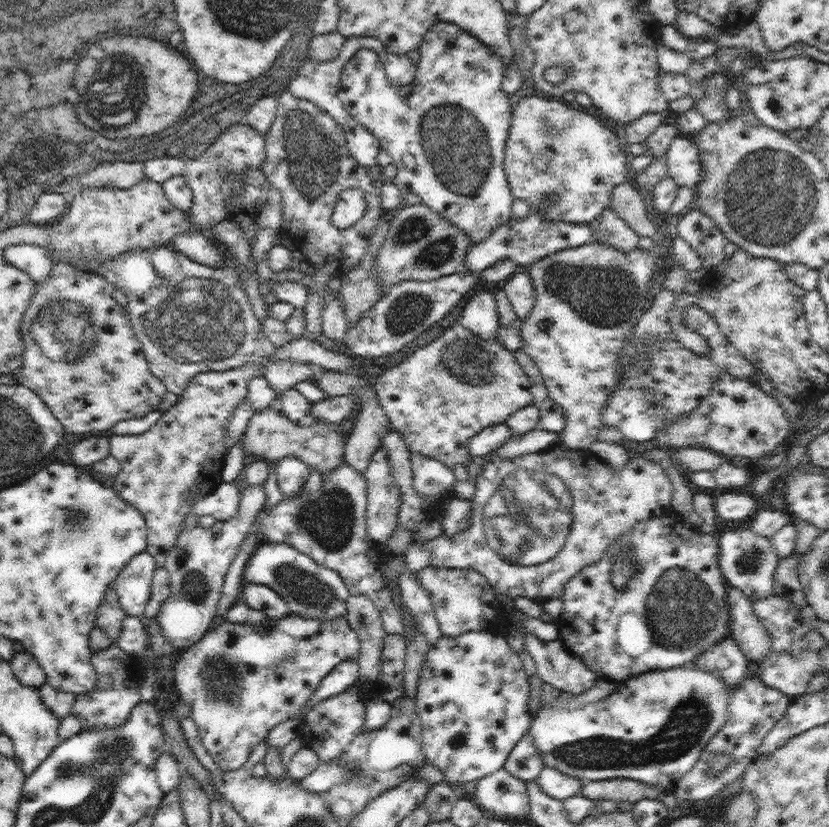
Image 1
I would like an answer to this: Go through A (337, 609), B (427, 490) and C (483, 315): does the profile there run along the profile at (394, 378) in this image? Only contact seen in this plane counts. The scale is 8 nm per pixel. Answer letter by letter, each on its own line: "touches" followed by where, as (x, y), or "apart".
A: apart
B: touches (432, 458)
C: touches (475, 333)

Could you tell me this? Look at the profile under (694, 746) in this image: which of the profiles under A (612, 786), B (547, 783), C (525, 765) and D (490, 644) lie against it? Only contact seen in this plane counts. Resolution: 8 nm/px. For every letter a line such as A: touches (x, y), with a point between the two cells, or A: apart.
A: touches (621, 777)
B: touches (565, 773)
C: touches (536, 747)
D: touches (530, 723)

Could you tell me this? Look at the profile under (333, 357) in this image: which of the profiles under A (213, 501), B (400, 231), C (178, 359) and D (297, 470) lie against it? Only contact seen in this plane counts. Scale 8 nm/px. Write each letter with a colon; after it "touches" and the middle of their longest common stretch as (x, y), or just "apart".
A: touches (204, 496)
B: apart
C: touches (226, 369)
D: apart

